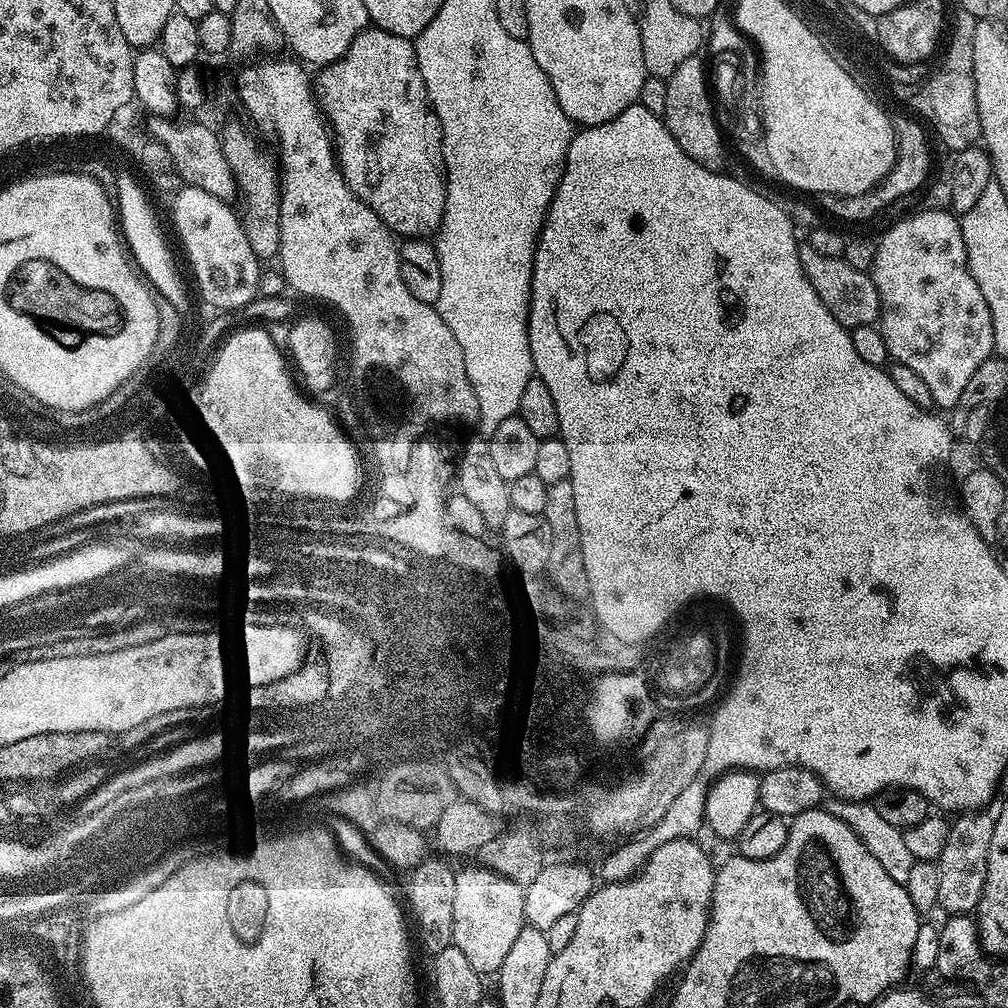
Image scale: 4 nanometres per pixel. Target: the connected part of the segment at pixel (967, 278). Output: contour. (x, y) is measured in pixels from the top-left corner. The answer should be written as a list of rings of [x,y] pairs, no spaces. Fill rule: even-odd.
[[[924,208],[919,211],[914,213],[913,216],[906,217],[905,220],[898,221],[893,228],[885,230],[884,237],[879,237],[876,245],[876,257],[872,263],[870,275],[880,295],[882,313],[878,321],[878,327],[884,334],[889,357],[897,364],[910,366],[910,370],[914,370],[914,374],[918,374],[918,378],[922,378],[922,382],[926,382],[926,386],[930,386],[932,404],[937,409],[949,410],[958,402],[958,398],[961,397],[964,389],[966,389],[966,384],[970,378],[974,378],[975,371],[993,355],[996,347],[994,326],[992,325],[990,306],[986,302],[978,282],[972,276],[972,271],[968,269],[968,251],[964,245],[964,234],[960,229],[959,219],[951,211],[943,208]]]

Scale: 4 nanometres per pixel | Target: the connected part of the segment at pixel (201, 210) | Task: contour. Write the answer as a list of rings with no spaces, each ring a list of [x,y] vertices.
[[[195,186],[182,187],[175,193],[170,205],[176,232],[188,255],[188,264],[196,275],[196,284],[208,306],[241,310],[246,306],[244,300],[250,303],[257,298],[262,264],[247,241],[241,217],[236,212],[232,213],[233,205]]]

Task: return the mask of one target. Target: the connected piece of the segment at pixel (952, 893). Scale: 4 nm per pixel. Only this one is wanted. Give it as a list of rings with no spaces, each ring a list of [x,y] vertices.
[[[988,810],[959,813],[948,825],[946,846],[938,861],[937,905],[948,914],[972,914],[979,909],[988,869],[988,840],[994,838],[996,817]]]

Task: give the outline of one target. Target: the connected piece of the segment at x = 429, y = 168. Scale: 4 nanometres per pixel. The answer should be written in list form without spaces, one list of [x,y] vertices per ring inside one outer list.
[[[375,26],[367,29],[367,36],[368,76],[356,76],[355,62],[352,58],[345,58],[319,69],[320,80],[318,76],[314,91],[334,137],[340,173],[352,193],[374,210],[388,231],[397,237],[428,238],[440,230],[446,202],[446,180],[437,161],[435,164],[428,153],[430,105],[424,79],[416,64],[416,45],[407,36],[392,36]]]

